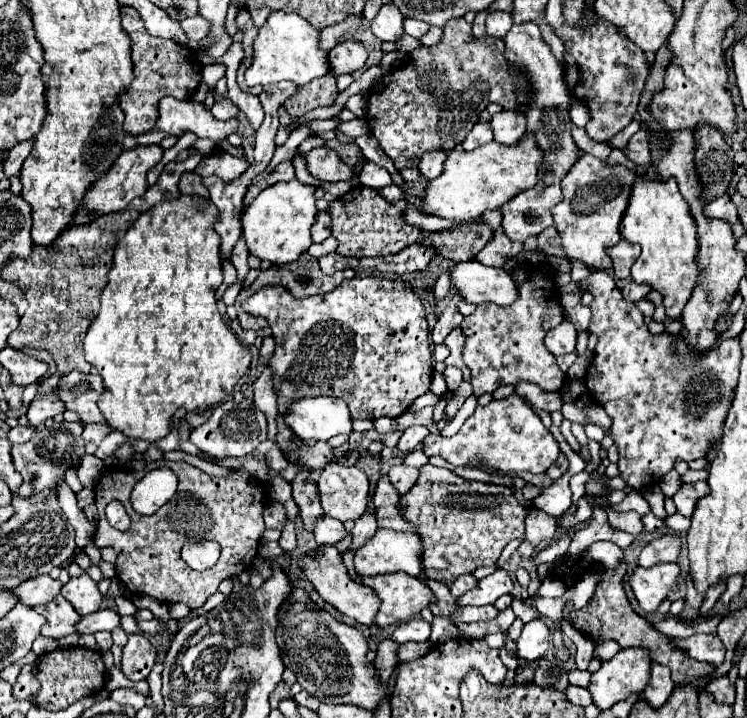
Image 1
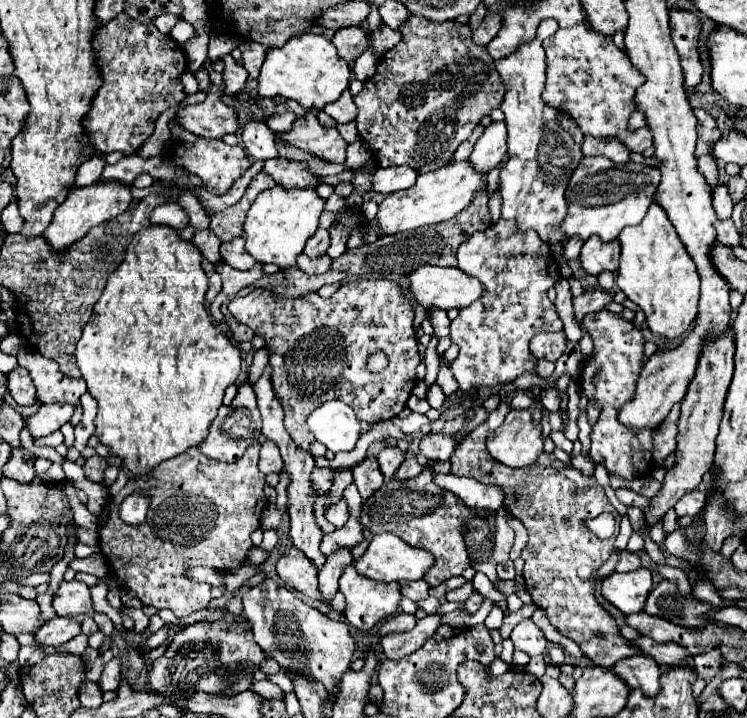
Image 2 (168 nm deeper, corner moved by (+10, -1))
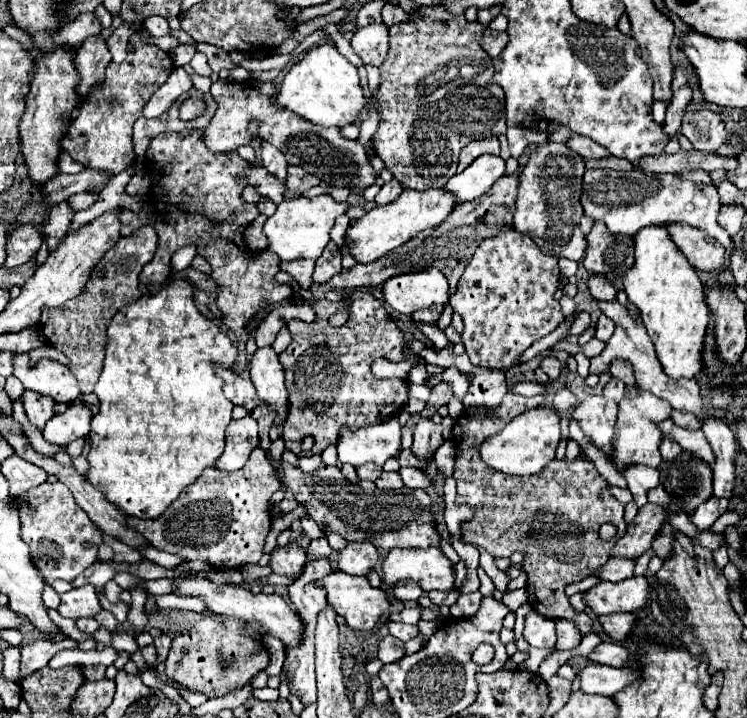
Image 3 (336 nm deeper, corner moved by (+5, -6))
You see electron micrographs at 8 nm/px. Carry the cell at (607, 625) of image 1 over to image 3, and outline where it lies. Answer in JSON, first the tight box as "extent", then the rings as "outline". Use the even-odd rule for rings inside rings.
{"extent":[455,393,627,635],"outline":[[[507,393],[495,409],[471,407],[465,409],[455,421],[455,503],[467,503],[475,507],[473,521],[463,523],[461,533],[467,543],[483,547],[493,557],[509,557],[515,551],[525,553],[523,567],[529,577],[527,593],[531,607],[547,617],[563,617],[573,621],[581,629],[581,633],[587,635],[593,627],[593,621],[587,613],[573,611],[569,597],[565,595],[565,585],[585,579],[591,571],[607,563],[611,547],[625,535],[627,529],[627,523],[623,519],[625,505],[609,493],[607,481],[581,453],[573,463],[567,463],[565,459],[553,459],[541,473],[529,477],[503,475],[489,469],[485,463],[481,463],[479,457],[481,443],[495,431],[501,431],[505,419],[515,419],[519,413],[533,409],[535,405],[543,405],[543,395],[527,399],[515,393]],[[481,507],[487,517],[481,517]],[[603,523],[611,523],[617,527],[617,534],[611,541],[603,541],[599,537],[599,527]]]}

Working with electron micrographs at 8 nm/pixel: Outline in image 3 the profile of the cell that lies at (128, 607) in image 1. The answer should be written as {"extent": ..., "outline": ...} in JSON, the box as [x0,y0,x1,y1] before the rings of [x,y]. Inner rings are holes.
{"extent":[153,635,171,663],"outline":[[[159,635],[153,645],[157,649],[157,663],[165,661],[167,659],[167,653],[169,653],[169,647],[171,647],[171,639],[167,635]]]}

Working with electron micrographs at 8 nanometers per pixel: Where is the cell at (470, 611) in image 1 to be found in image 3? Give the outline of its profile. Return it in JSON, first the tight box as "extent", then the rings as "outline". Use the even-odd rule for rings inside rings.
{"extent":[449,591,481,617],"outline":[[[475,591],[475,593],[467,593],[467,595],[461,595],[459,599],[457,599],[457,603],[455,605],[451,605],[449,607],[449,613],[451,613],[451,617],[469,617],[469,615],[473,615],[473,613],[477,613],[477,609],[479,609],[479,603],[481,603],[481,593],[479,591]]]}

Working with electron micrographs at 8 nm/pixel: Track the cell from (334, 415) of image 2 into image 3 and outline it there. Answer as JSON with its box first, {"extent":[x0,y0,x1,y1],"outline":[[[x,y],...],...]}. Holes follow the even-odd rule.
{"extent":[337,417,401,467],"outline":[[[397,417],[385,419],[385,423],[361,427],[355,433],[351,433],[349,429],[341,429],[341,437],[337,443],[339,461],[351,463],[355,467],[367,461],[383,467],[385,461],[397,457],[399,451],[401,451],[401,429]]]}

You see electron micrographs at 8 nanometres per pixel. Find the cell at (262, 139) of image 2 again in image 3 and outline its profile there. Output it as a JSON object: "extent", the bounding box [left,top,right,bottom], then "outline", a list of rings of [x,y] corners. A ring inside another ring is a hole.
{"extent":[261,143,287,183],"outline":[[[261,143],[261,161],[263,161],[263,167],[275,175],[277,179],[281,179],[281,183],[285,183],[287,179],[287,161],[285,157],[281,155],[279,149],[275,149],[271,143]]]}

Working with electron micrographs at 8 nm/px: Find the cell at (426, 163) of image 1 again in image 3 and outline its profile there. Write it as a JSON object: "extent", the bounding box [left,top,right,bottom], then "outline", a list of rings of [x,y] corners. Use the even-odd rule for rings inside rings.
{"extent":[375,179,403,205],"outline":[[[393,179],[393,181],[389,181],[389,183],[385,183],[383,187],[381,187],[381,191],[377,193],[377,197],[375,197],[375,203],[377,205],[389,205],[389,203],[393,203],[397,197],[399,197],[399,193],[401,193],[403,189],[401,189],[401,185],[397,183],[397,179]]]}

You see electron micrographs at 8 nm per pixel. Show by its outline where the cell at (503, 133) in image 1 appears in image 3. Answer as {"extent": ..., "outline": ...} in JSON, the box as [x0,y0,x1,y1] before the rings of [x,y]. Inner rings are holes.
{"extent":[445,155,506,203],"outline":[[[481,155],[463,173],[453,175],[445,183],[445,191],[455,197],[455,203],[465,203],[485,195],[491,185],[505,173],[506,161],[495,155]]]}

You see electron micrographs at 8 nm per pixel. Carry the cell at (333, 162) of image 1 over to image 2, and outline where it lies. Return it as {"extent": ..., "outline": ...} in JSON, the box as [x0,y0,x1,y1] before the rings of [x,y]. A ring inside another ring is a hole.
{"extent":[264,158,322,188],"outline":[[[272,158],[264,162],[264,170],[282,184],[284,188],[316,188],[322,178],[316,176],[306,162],[296,162],[288,158]]]}

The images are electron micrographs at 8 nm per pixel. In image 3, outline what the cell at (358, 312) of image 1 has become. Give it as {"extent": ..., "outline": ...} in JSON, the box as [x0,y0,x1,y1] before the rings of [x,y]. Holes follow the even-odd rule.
{"extent":[279,291,409,457],"outline":[[[355,291],[353,293],[351,317],[349,317],[347,325],[335,329],[327,323],[327,313],[335,313],[343,305],[345,305],[345,299],[341,299],[339,303],[329,303],[327,299],[321,299],[313,307],[315,313],[319,313],[319,319],[315,323],[305,323],[301,319],[291,319],[287,323],[287,327],[291,331],[291,337],[293,337],[293,343],[279,355],[279,361],[285,369],[285,385],[287,385],[287,391],[289,391],[291,409],[289,409],[287,421],[283,425],[283,435],[281,437],[285,441],[285,447],[291,449],[297,457],[303,453],[301,443],[303,443],[305,437],[315,439],[309,453],[321,455],[327,445],[337,445],[341,427],[353,427],[353,431],[355,431],[357,427],[367,427],[367,425],[373,425],[373,423],[383,421],[387,417],[395,417],[405,407],[405,401],[407,401],[409,391],[407,391],[405,381],[377,379],[371,373],[371,365],[379,357],[385,357],[389,361],[403,361],[405,359],[403,333],[389,319],[383,305],[371,293],[365,293],[365,291]]]}

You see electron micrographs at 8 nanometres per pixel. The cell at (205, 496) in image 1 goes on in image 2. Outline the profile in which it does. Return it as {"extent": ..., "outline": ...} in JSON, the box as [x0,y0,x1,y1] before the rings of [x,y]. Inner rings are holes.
{"extent":[98,442,266,618],"outline":[[[254,442],[238,462],[224,464],[190,448],[156,466],[150,480],[128,480],[116,496],[110,496],[106,504],[108,520],[98,534],[100,550],[108,558],[110,574],[118,580],[118,586],[134,592],[144,606],[170,608],[178,618],[206,608],[210,584],[192,580],[188,568],[208,566],[230,572],[244,564],[246,552],[252,548],[250,534],[260,526],[260,514],[266,508],[266,480],[258,470],[258,452],[260,444]],[[134,490],[148,490],[152,494],[148,516],[140,526],[128,526],[118,518],[118,504]]]}

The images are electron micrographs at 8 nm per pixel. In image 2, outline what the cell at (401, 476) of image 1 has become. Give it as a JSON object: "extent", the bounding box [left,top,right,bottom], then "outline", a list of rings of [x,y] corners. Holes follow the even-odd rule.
{"extent":[394,456,422,480],"outline":[[[406,456],[406,460],[400,464],[400,468],[396,470],[394,478],[396,480],[408,480],[412,476],[418,476],[422,472],[422,466],[416,462],[416,456]]]}

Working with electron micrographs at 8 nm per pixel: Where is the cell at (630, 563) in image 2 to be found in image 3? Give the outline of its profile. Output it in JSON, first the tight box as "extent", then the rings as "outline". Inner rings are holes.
{"extent":[591,559,633,583],"outline":[[[609,559],[605,565],[601,565],[599,569],[595,569],[591,575],[593,577],[599,577],[601,581],[611,581],[611,583],[617,583],[617,581],[623,581],[623,579],[629,579],[633,575],[633,561],[631,559]]]}

